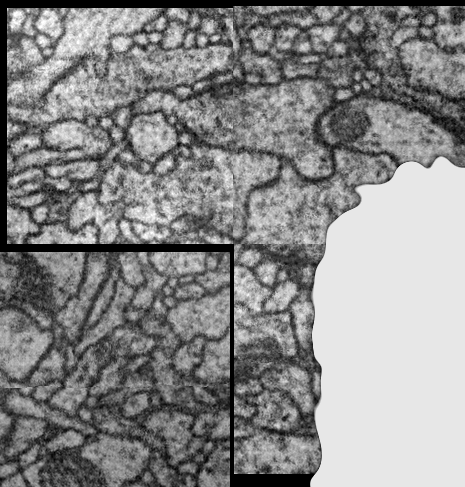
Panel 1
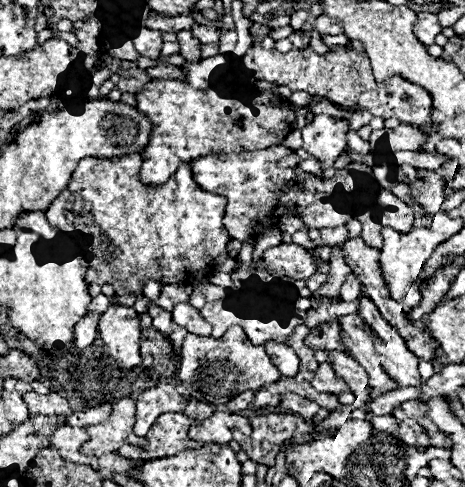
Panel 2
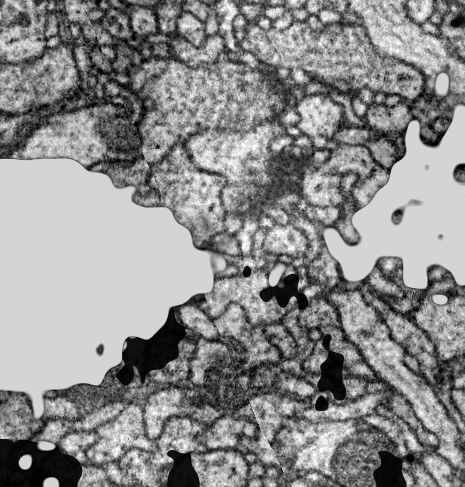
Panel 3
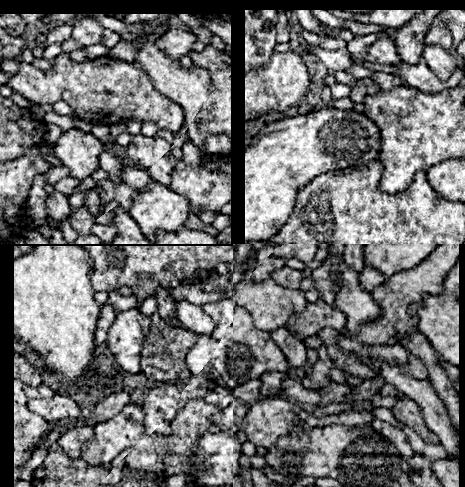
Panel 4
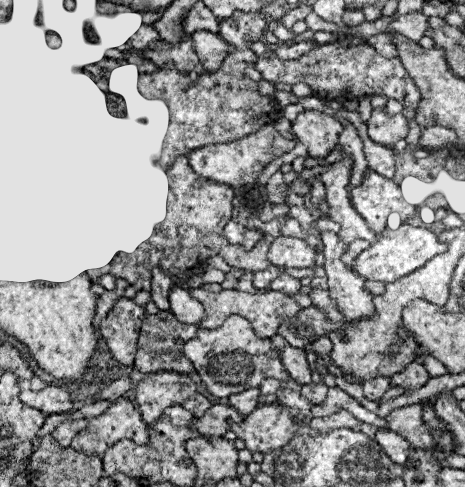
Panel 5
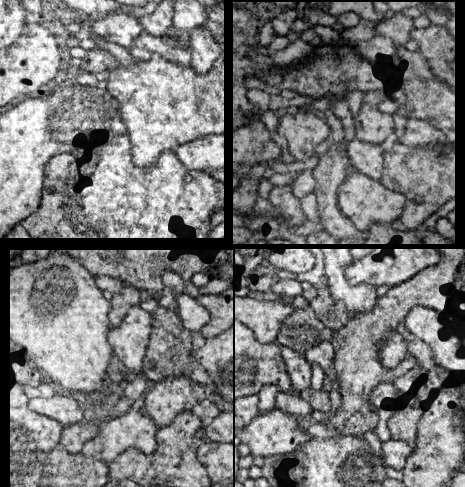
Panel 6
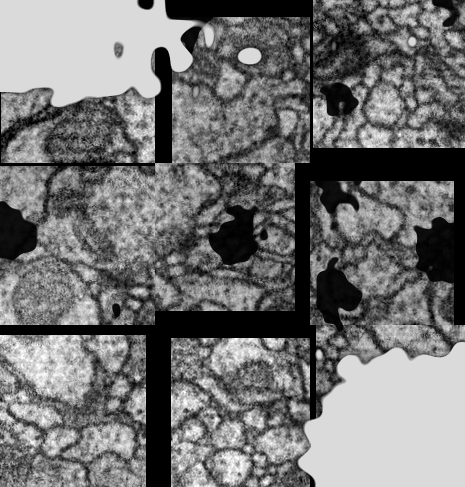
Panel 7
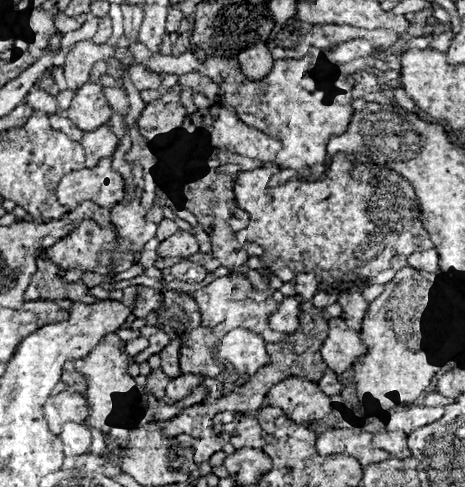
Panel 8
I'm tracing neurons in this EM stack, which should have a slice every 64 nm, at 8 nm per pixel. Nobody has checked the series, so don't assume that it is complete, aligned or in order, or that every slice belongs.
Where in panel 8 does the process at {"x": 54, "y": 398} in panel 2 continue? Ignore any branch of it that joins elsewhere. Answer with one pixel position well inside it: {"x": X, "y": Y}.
{"x": 418, "y": 417}

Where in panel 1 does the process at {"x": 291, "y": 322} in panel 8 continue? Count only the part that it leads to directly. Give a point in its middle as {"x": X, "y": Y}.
{"x": 284, "y": 293}

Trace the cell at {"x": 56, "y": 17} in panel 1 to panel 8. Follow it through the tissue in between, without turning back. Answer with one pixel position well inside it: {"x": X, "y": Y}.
{"x": 62, "y": 23}

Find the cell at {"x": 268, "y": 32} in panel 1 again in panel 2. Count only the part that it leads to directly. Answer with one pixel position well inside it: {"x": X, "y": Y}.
{"x": 210, "y": 36}

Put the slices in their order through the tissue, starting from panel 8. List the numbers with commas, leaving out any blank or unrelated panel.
8, 7, 6, 5, 4, 3, 2, 1

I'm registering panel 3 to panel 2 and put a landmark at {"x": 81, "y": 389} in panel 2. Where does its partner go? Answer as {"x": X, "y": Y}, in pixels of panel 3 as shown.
{"x": 91, "y": 392}

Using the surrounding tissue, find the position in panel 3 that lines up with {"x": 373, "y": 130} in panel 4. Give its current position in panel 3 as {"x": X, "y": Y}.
{"x": 130, "y": 101}

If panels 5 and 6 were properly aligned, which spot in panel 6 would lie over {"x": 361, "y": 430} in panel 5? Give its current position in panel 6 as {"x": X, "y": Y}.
{"x": 363, "y": 435}

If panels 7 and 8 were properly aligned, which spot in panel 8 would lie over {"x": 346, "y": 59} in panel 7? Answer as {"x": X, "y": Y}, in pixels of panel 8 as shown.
{"x": 125, "y": 63}

